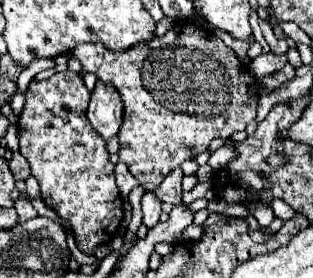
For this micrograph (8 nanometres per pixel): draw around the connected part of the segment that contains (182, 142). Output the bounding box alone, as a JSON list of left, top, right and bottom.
[73,21,259,191]

